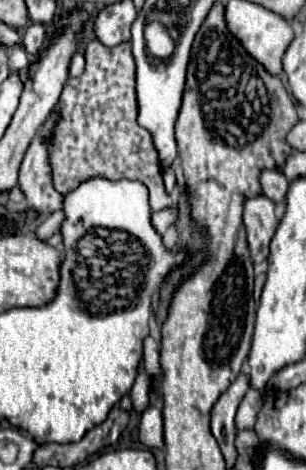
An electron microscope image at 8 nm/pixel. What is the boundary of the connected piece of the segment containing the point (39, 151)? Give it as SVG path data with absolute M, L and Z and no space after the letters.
M56 113L48 117L40 133L34 137L28 147L24 161L20 165L20 181L18 187L28 201L28 211L38 211L38 219L46 219L54 211L62 209L62 195L52 185L52 173L46 151L46 137L52 133L52 125L56 121Z

